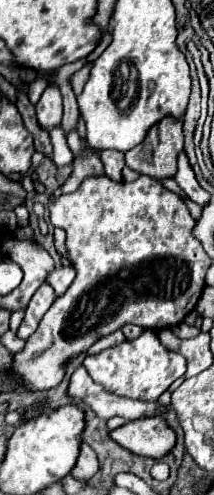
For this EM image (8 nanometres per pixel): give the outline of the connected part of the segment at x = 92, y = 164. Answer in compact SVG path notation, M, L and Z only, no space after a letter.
M90 149L90 155L86 159L74 159L74 171L62 185L62 193L74 193L86 177L96 177L96 175L104 175L104 167L102 161L98 159L98 153Z

